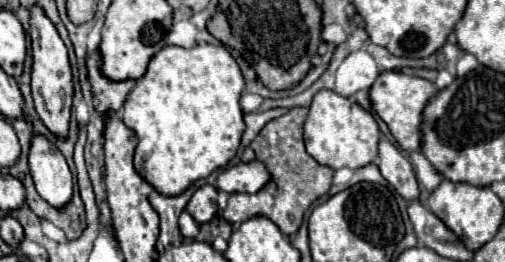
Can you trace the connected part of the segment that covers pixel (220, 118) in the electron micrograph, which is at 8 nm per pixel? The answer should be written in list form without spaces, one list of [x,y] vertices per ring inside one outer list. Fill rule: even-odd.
[[[179,21],[173,29],[169,29],[167,46],[172,45],[179,47],[165,47],[153,57],[145,77],[137,81],[123,105],[123,123],[139,137],[139,145],[135,149],[135,169],[149,185],[155,187],[155,191],[167,197],[181,195],[197,179],[205,179],[215,169],[225,167],[235,157],[245,131],[243,111],[239,107],[245,81],[231,53],[221,45],[197,45],[197,27],[191,21]]]

